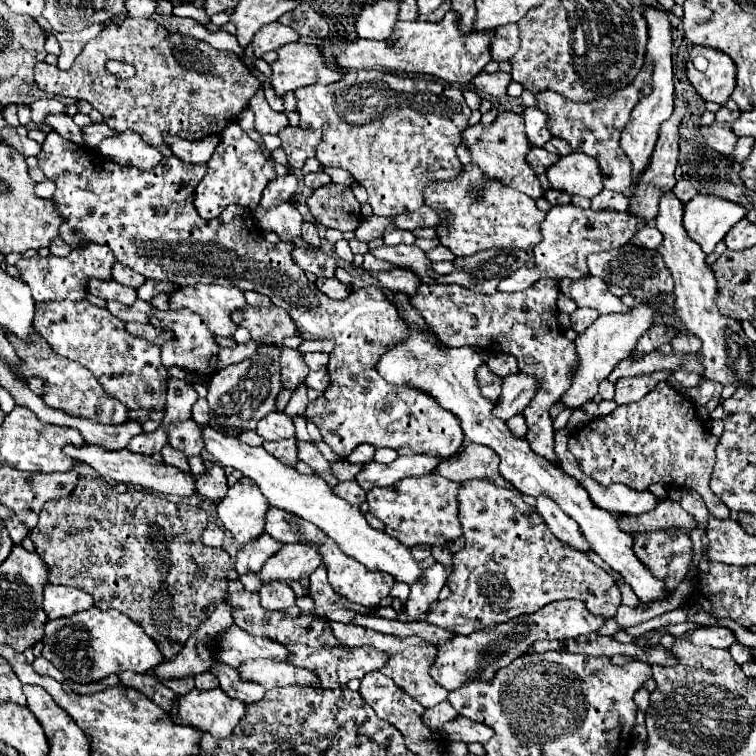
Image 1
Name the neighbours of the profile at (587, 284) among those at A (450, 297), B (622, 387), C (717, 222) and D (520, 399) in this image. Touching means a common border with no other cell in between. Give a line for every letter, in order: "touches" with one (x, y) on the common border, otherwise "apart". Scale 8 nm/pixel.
A: touches (558, 286)
B: apart
C: apart
D: apart

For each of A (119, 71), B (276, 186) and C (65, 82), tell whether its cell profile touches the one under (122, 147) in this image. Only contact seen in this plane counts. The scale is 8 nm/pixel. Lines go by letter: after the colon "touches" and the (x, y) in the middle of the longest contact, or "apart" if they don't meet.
A: apart
B: apart
C: touches (144, 140)

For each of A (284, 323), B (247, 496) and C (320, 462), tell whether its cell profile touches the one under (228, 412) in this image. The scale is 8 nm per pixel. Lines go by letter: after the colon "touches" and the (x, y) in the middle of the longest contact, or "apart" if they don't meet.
A: touches (269, 344)
B: apart
C: apart

